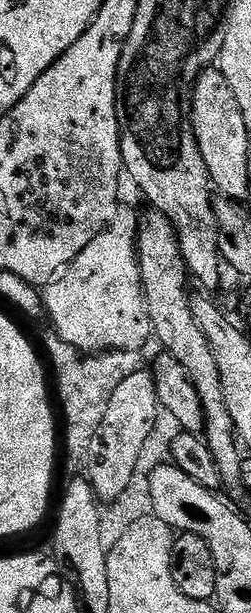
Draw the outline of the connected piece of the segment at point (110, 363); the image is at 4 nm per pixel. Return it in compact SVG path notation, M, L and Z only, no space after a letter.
M54 339L50 345L50 361L48 357L48 365L52 370L52 381L58 384L58 393L56 389L56 397L62 400L62 409L60 405L60 417L66 420L66 437L64 433L64 449L70 453L75 453L78 459L85 458L90 451L90 444L96 435L96 431L100 431L100 423L104 423L104 411L108 411L108 399L112 399L112 395L116 392L116 387L120 387L120 383L124 383L124 379L128 379L128 375L132 375L140 367L140 359L138 353L132 351L116 351L115 353L81 353L76 347L72 347L68 343Z

